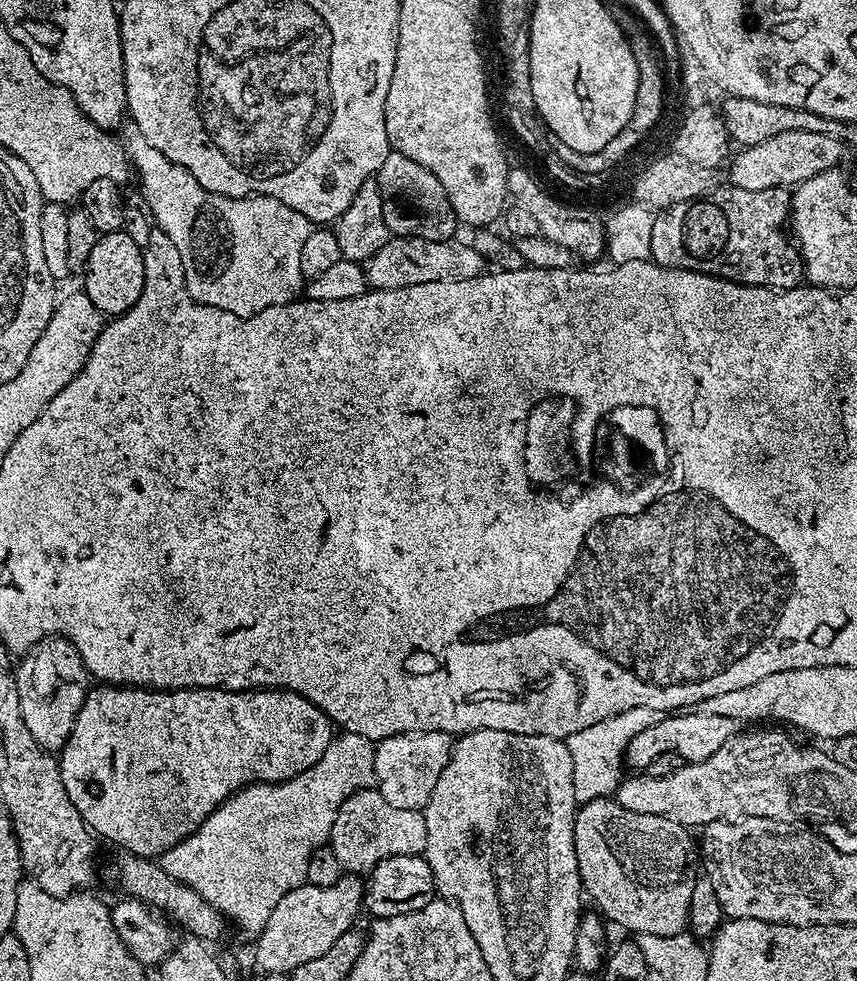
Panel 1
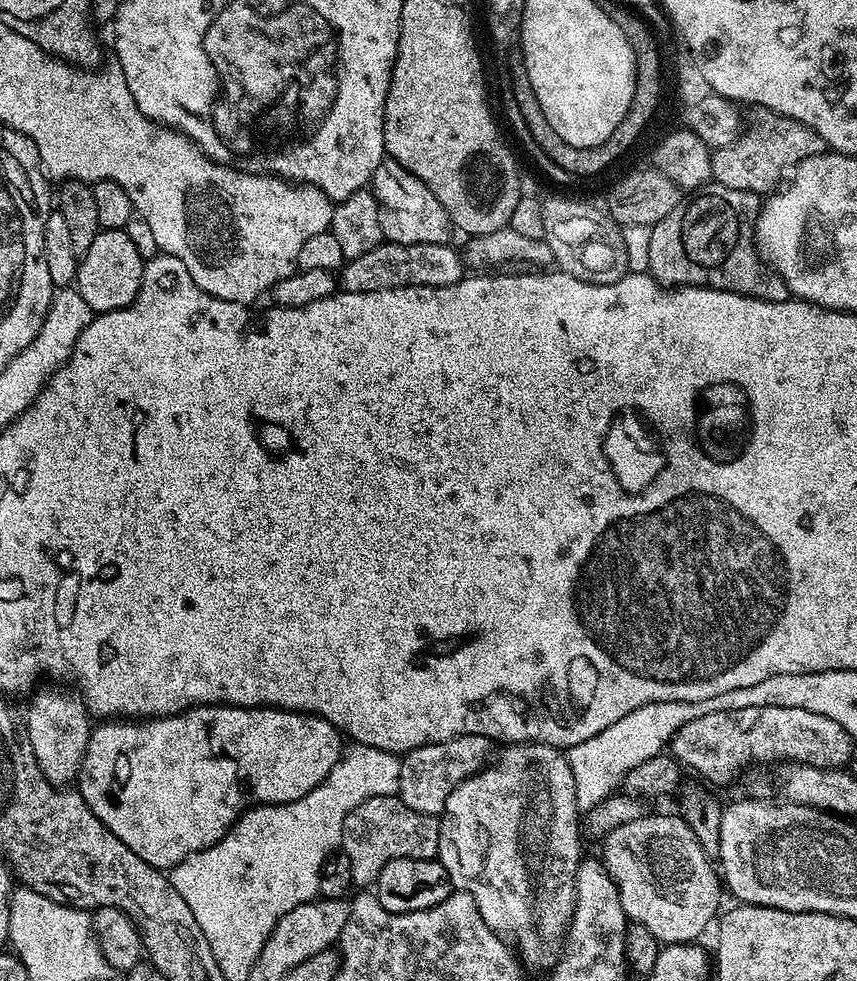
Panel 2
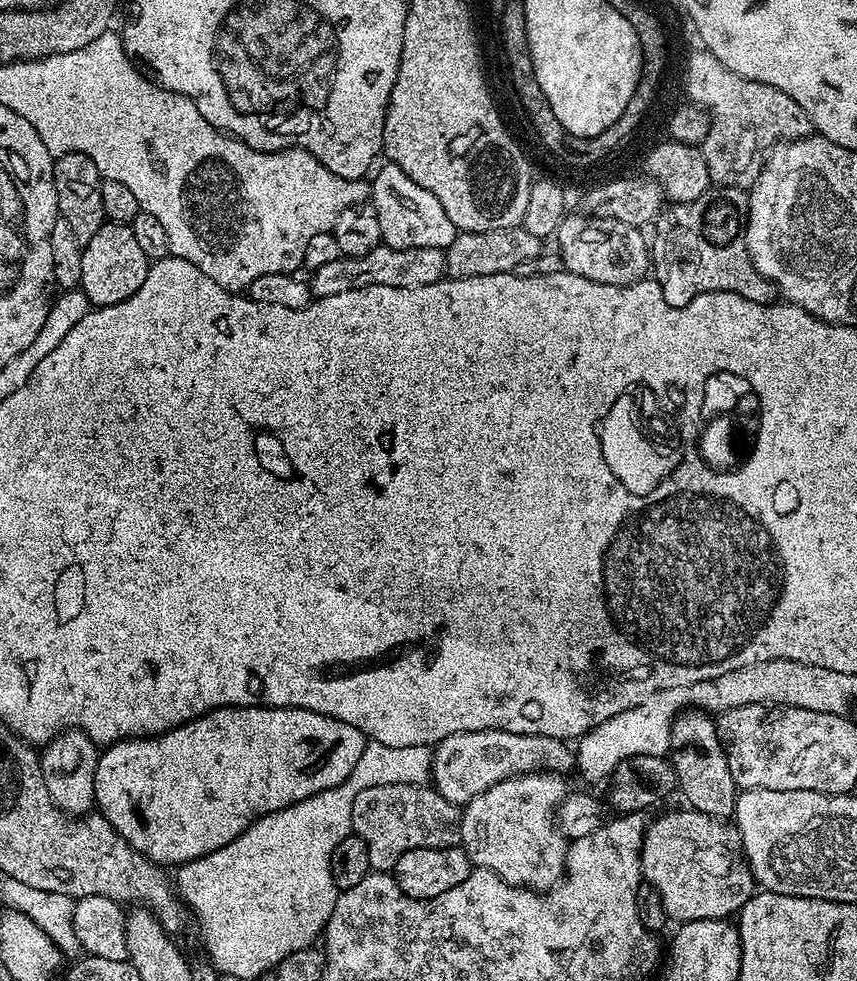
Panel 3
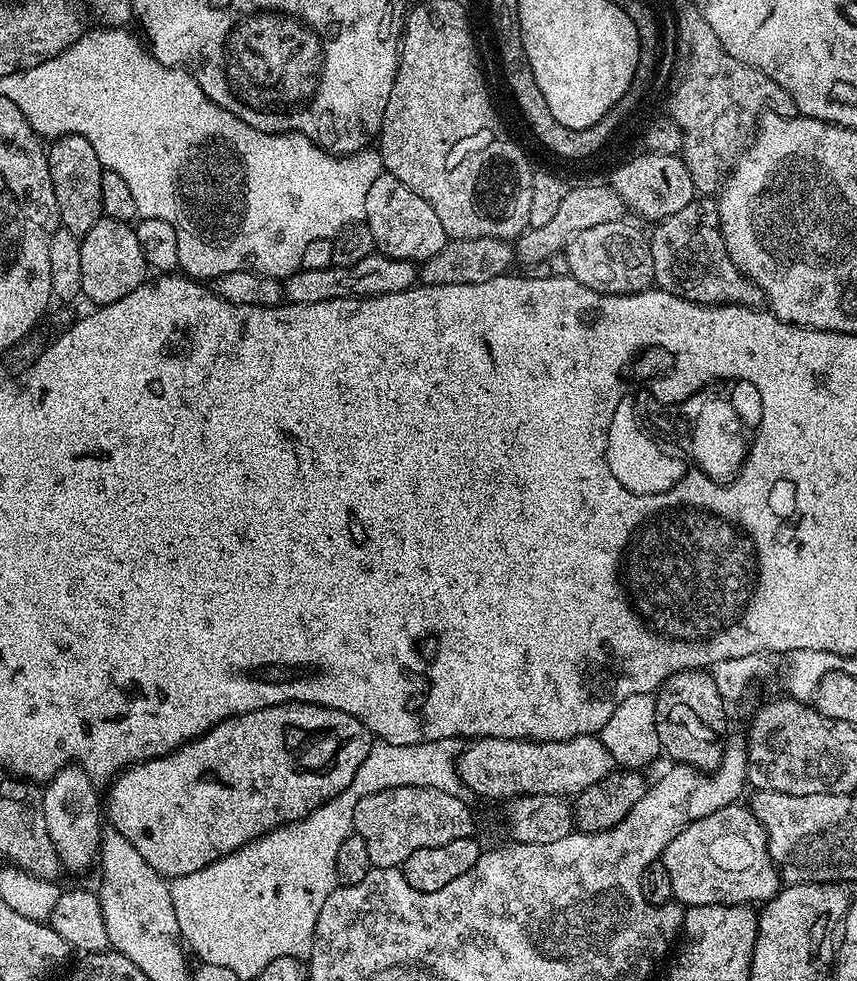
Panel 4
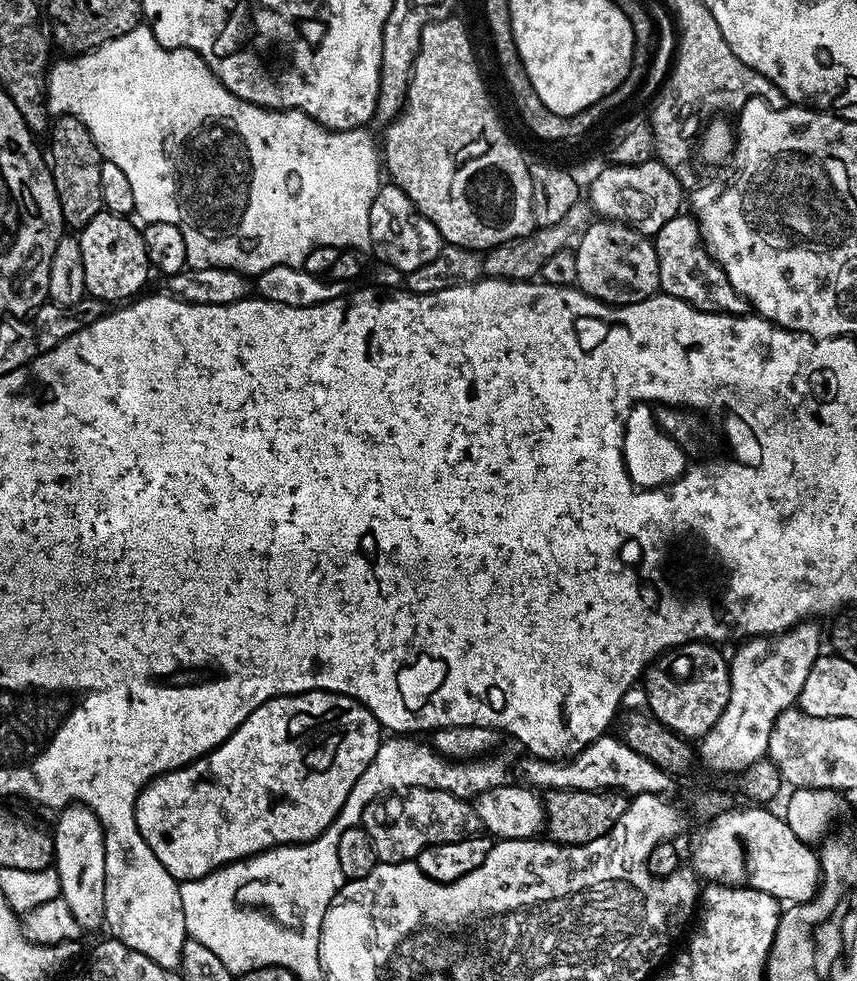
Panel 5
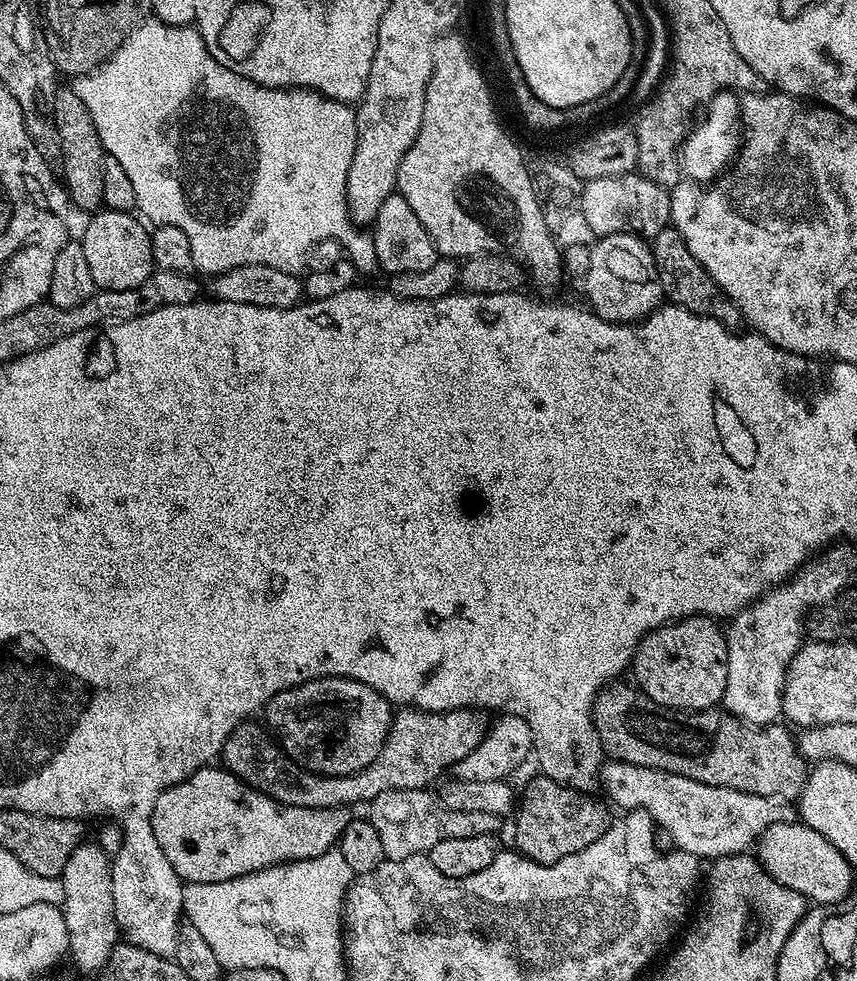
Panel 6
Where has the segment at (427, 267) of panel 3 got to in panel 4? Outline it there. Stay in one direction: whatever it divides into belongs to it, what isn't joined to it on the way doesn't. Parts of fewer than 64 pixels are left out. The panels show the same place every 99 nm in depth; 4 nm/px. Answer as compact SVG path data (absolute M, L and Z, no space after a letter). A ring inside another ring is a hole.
M373 254L362 258L362 262L354 262L352 268L335 266L322 270L301 268L300 271L293 272L283 281L283 295L293 304L313 304L314 302L326 302L334 298L394 294L413 287L417 280L418 268L413 261Z

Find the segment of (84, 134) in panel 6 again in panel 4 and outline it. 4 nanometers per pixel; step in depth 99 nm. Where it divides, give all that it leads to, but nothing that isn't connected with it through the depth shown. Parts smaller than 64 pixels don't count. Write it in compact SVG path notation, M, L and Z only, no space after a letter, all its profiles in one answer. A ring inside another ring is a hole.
M78 134L57 136L47 145L50 182L54 186L54 198L58 206L60 223L78 237L85 236L104 216L102 210L102 174L105 169L94 154L94 146Z

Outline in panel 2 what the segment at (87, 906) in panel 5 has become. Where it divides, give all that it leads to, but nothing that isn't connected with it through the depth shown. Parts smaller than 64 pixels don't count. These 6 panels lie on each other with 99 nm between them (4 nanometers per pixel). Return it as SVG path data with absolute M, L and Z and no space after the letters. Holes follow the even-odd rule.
M44 688L32 700L32 709L26 715L28 744L36 764L51 784L64 786L67 780L77 779L84 755L88 753L88 740L94 727L88 705L81 693L72 688Z

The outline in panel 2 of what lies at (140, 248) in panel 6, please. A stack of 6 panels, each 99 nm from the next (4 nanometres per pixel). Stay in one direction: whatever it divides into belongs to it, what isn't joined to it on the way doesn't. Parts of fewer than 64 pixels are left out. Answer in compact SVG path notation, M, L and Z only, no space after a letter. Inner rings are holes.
M106 228L92 239L76 269L75 287L93 313L113 312L136 300L144 281L146 260L123 228Z

